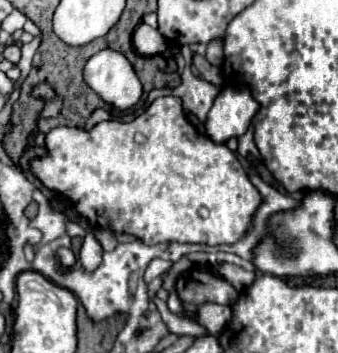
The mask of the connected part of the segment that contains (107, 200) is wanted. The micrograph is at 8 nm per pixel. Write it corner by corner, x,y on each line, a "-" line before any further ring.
158,98
132,122
102,122
92,132
58,126
46,134
48,156
34,160
32,172
40,182
64,194
92,228
112,228
128,232
146,244
188,242
188,244
234,244
252,230
252,220
262,204
262,196
250,182
236,154
226,144
214,144
198,132
184,116
178,98

